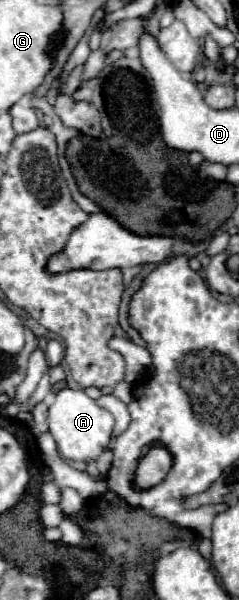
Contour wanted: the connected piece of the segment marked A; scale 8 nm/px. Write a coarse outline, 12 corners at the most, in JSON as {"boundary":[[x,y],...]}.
{"boundary":[[61,389],[47,423],[63,459],[95,461],[113,415],[83,389]]}

